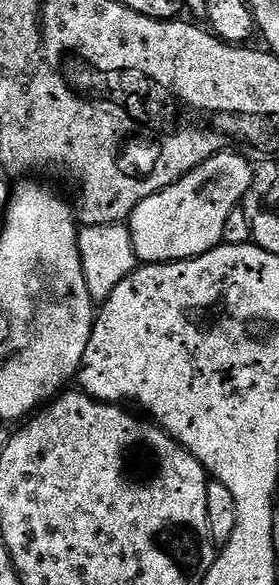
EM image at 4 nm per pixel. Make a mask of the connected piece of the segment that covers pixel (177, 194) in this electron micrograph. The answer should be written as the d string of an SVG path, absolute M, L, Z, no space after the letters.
M220 153L150 199L142 199L130 218L137 262L190 261L221 244L226 219L252 189L252 169L253 162L239 153Z

